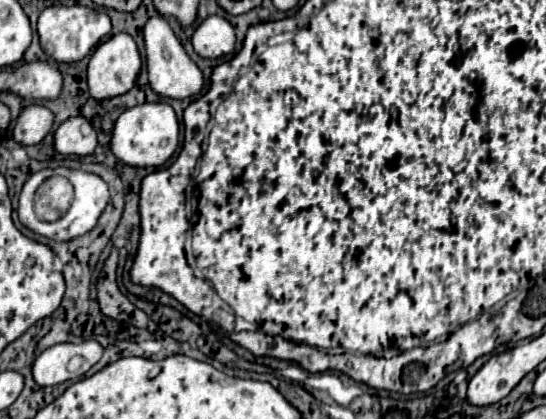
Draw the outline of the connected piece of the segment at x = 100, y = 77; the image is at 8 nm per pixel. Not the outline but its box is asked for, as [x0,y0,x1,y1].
[88,34,142,100]

